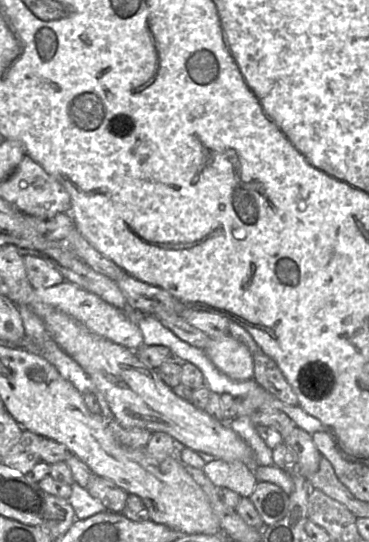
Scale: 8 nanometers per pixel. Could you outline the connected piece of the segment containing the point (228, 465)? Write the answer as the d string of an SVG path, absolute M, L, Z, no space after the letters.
M214 459L202 471L215 486L229 488L241 497L249 497L257 484L253 472L238 460Z

